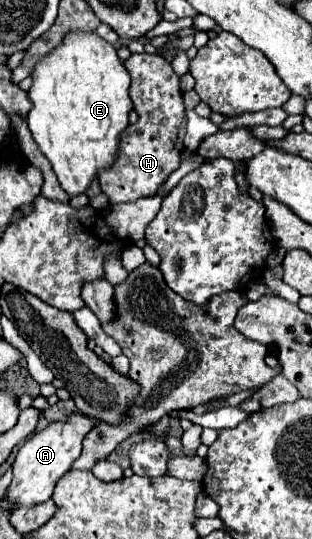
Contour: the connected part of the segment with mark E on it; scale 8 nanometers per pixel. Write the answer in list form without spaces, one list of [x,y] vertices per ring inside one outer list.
[[[70,32],[64,36],[60,46],[36,62],[32,70],[32,86],[28,90],[32,108],[26,122],[34,142],[50,160],[60,186],[70,196],[82,194],[98,176],[98,170],[112,164],[118,150],[118,134],[128,126],[128,112],[132,110],[128,88],[130,76],[118,60],[114,46],[96,32]]]

